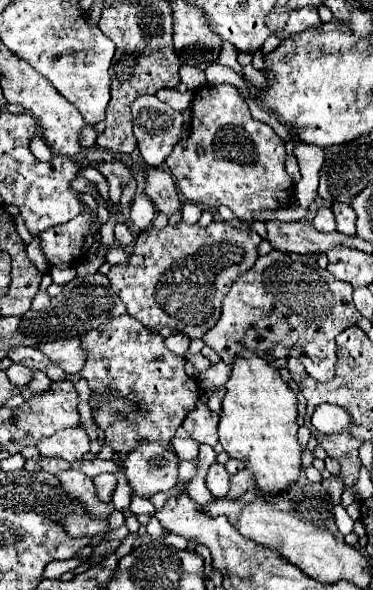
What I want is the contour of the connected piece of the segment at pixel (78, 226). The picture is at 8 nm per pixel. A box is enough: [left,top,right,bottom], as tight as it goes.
[39,209,99,265]

